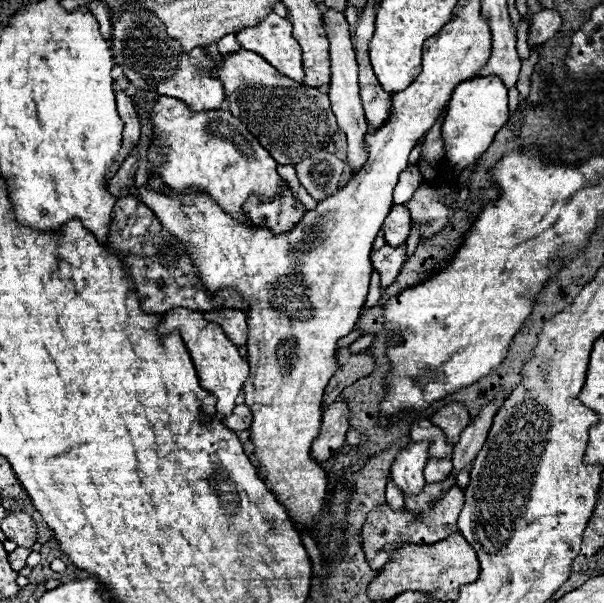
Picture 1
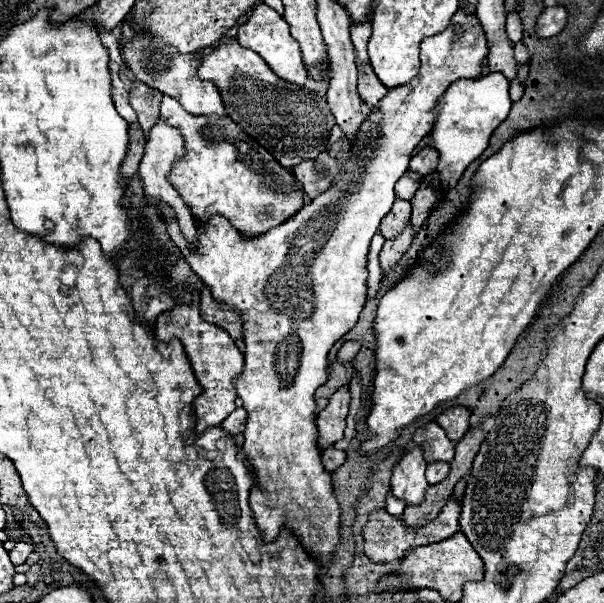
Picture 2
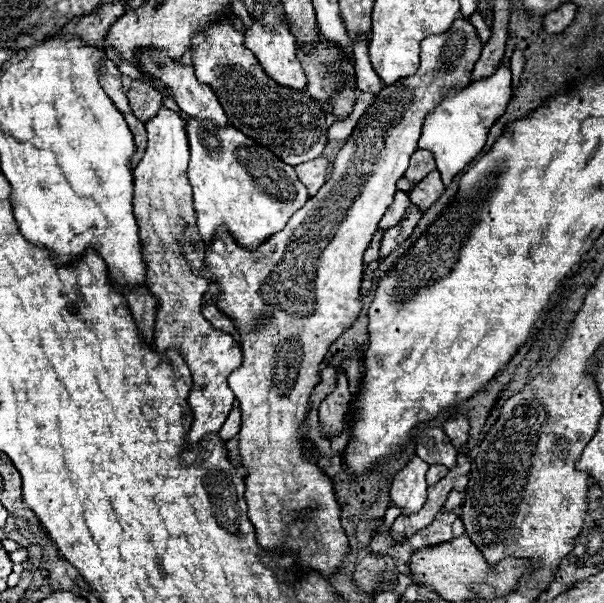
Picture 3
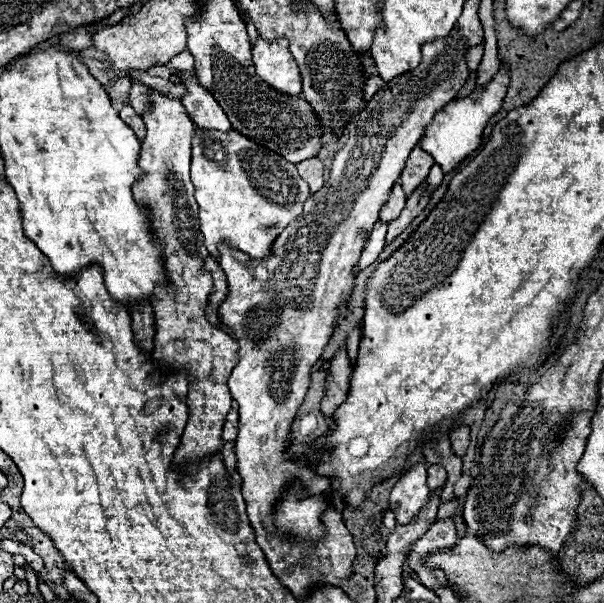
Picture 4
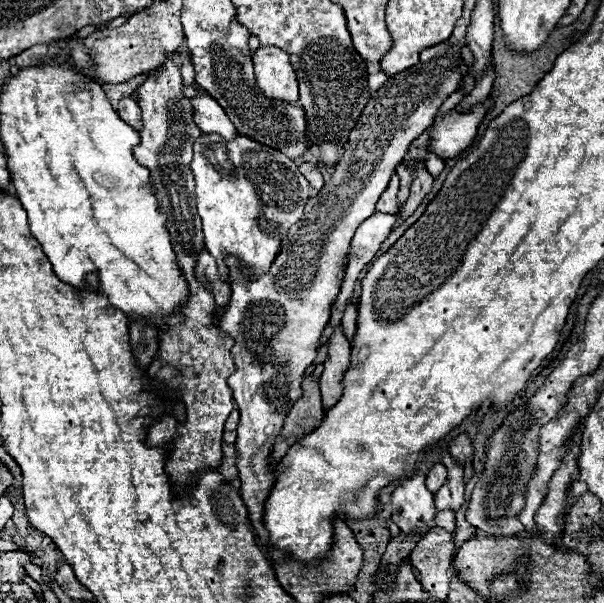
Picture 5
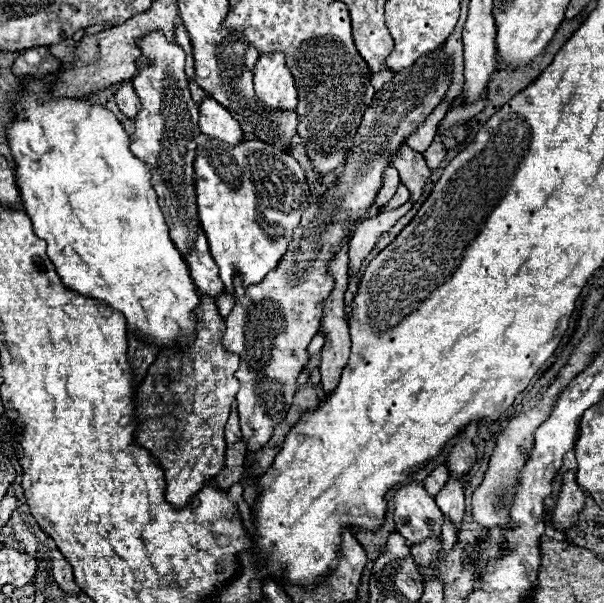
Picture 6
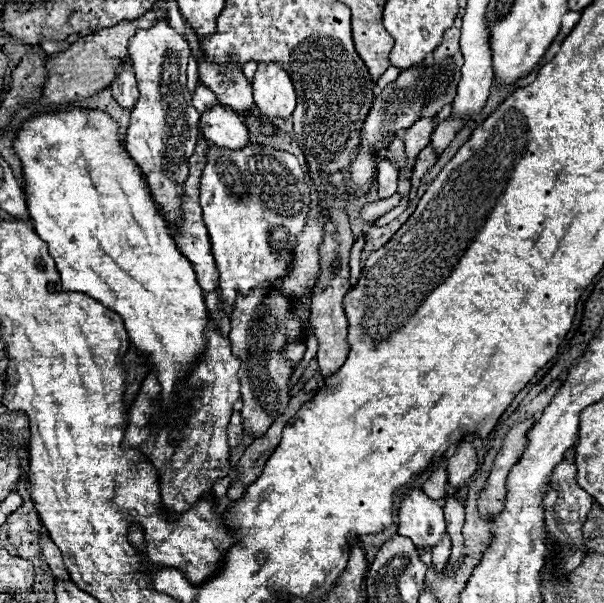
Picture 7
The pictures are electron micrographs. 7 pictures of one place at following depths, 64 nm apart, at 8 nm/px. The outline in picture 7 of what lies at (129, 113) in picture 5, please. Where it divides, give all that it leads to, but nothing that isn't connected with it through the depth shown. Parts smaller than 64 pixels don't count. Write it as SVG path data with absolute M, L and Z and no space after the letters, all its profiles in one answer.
M126 60L120 64L118 68L120 72L116 74L116 78L110 82L110 92L112 96L116 98L116 102L122 106L122 108L128 108L132 110L134 104L136 104L136 96L138 96L138 88L136 88L136 78L134 78L134 70L132 70L132 64Z

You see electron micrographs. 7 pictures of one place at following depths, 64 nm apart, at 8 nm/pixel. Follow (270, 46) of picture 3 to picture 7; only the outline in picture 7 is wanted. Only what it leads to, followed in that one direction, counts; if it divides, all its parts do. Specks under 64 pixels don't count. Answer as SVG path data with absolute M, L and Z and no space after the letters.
M278 64L258 66L254 82L254 106L266 120L286 120L296 106L292 80Z

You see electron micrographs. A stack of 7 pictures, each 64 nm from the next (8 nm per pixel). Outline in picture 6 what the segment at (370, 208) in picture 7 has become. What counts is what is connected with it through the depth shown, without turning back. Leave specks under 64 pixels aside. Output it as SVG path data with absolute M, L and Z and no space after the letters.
M398 186L398 190L396 190L396 194L394 194L394 198L384 206L384 208L376 208L376 210L370 210L370 214L368 216L372 216L372 212L376 212L376 214L380 214L380 212L390 212L390 210L396 210L396 208L400 208L404 202L408 202L410 200L410 192L408 192L408 188L406 186Z

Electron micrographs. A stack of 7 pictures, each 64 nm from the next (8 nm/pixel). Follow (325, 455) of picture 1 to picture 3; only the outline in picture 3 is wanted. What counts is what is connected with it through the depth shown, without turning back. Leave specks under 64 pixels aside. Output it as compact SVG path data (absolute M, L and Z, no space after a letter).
M344 364L338 366L338 378L336 378L336 388L330 392L324 402L320 404L320 422L322 422L322 432L326 438L340 436L344 428L344 414L348 408L348 402L352 400L352 394L348 390L348 378Z

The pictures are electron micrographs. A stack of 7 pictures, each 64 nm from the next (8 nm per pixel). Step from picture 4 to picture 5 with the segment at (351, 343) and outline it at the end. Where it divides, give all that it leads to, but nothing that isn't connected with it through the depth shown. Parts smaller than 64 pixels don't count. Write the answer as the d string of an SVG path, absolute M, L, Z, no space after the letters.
M349 299L346 305L341 325L344 328L343 329L344 334L348 338L350 344L352 344L354 332L356 331L356 318L357 318L356 306L351 302L351 299Z

